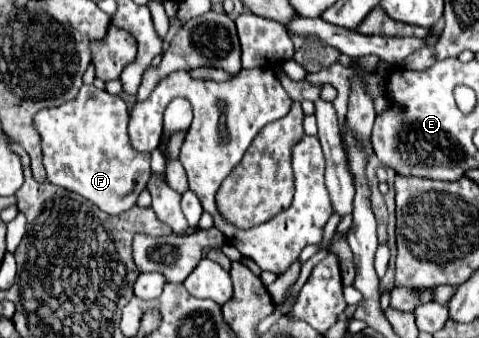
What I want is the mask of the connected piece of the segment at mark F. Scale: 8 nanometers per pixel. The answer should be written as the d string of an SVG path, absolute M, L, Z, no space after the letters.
M82 85L78 97L54 109L42 109L34 117L34 129L42 139L44 153L44 169L46 179L58 187L74 191L94 203L108 215L120 215L126 209L136 205L138 195L146 187L152 171L150 171L150 155L138 153L128 139L128 105L122 97L110 95L108 91L100 91L94 85Z

